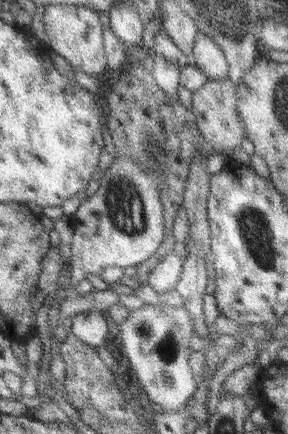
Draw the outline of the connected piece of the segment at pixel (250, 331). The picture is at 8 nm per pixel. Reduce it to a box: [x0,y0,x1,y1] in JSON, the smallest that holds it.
[206,324,271,415]

